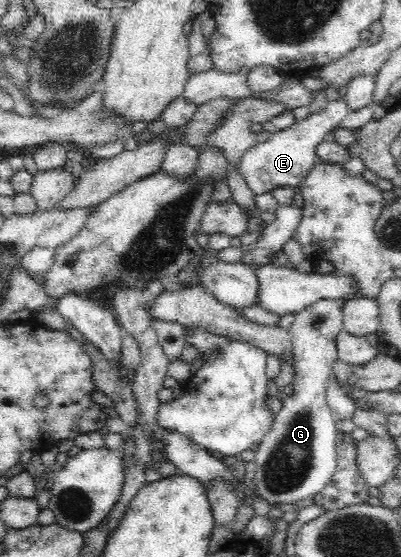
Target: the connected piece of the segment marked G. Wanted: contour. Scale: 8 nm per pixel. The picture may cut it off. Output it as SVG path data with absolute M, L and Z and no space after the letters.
M320 299L295 314L294 322L289 327L290 345L293 354L294 376L292 393L282 400L282 408L275 414L273 427L260 441L254 455L256 471L252 481L255 491L271 507L284 503L297 503L302 499L314 496L332 481L337 461L337 425L336 418L328 407L326 391L327 381L332 376L333 364L339 360L336 346L337 336L344 329L341 300Z

